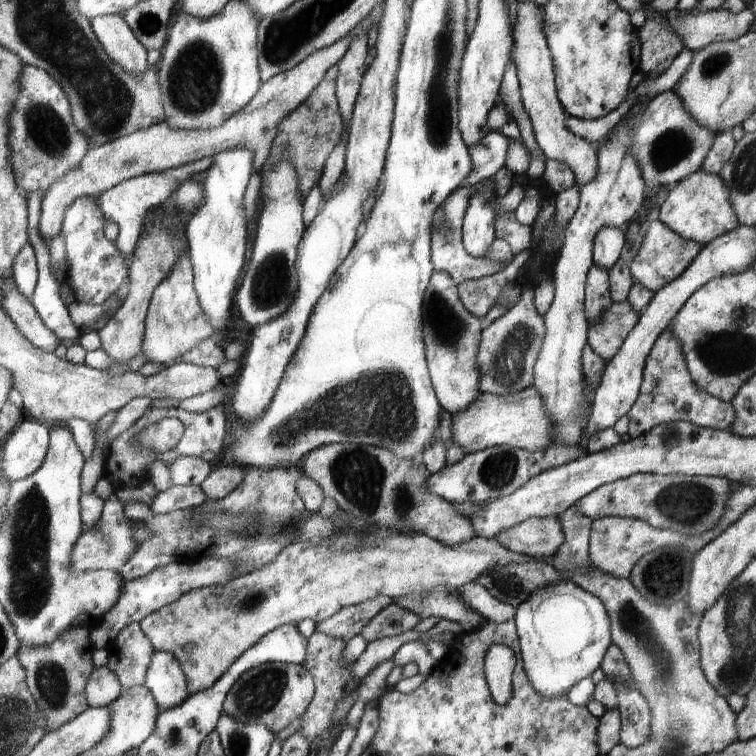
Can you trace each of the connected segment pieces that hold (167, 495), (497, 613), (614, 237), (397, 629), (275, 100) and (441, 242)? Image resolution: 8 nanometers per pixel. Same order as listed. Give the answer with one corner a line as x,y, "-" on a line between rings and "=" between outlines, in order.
174,485
170,490
159,491
150,508
156,514
170,514
176,510
198,508
207,500
208,494
200,486
=
464,584
456,592
462,596
470,610
484,616
487,622
505,623
515,618
517,608
496,600
482,584
=
602,226
594,239
593,264
604,268
610,272
614,264
621,258
624,247
624,231
622,228
612,228
612,226
=
392,602
382,609
370,622
362,628
361,634
366,642
378,640
384,637
393,637
403,632
416,628
420,618
405,608
400,608
=
350,31
336,44
326,46
322,50
315,50
314,54
304,58
294,68
286,69
266,82
262,81
261,88
253,96
253,99
240,112
236,112
233,118
218,128
174,130
166,122
156,124
148,130
140,130
128,134
128,136
111,140
104,146
92,149
92,152
84,158
82,166
72,170
62,180
58,180
50,188
50,194
43,199
40,232
42,232
44,240
48,242
48,246
53,238
62,234
68,206
74,204
74,200
88,198
88,196
100,196
104,192
116,188
122,182
128,182
138,176
165,173
205,158
214,158
221,152
234,150
234,148
246,148
248,152
252,152
252,156
254,156
252,166
254,166
254,171
259,171
270,154
278,124
308,98
312,90
324,78
328,68
332,68
334,64
342,60
346,50
350,48
352,38
354,38
354,32
=
476,183
472,186
458,187
458,192
453,192
448,199
445,200
445,207
442,208
440,216
442,216
442,226
438,226
434,230
433,240
433,272
446,272
454,281
454,284
459,285
461,282
468,282
472,279
482,278
482,276
492,275
495,272
501,271
504,266
496,260
490,258
474,258
466,252
462,244
462,224
470,196
482,188
482,184

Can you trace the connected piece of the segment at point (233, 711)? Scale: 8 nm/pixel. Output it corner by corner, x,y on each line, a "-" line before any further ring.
269,662
247,670
230,692
224,714
234,716
242,724
264,724
274,736
306,712
314,696
314,682
301,664

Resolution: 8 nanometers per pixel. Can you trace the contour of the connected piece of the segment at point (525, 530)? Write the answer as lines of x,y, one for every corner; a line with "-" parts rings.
557,516
536,517
504,528
499,538
494,538
512,552
524,554
538,562
553,558
565,540
561,520

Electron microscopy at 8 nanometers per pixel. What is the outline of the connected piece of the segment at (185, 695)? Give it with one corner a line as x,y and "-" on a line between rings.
156,652
147,684
162,712
182,706
191,697
188,676
172,652

